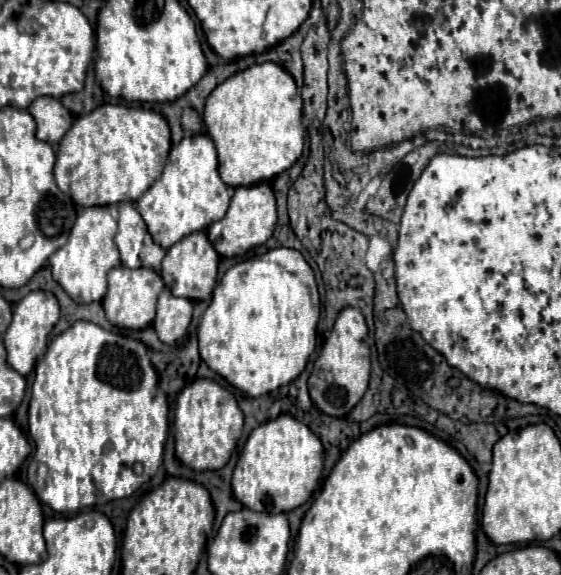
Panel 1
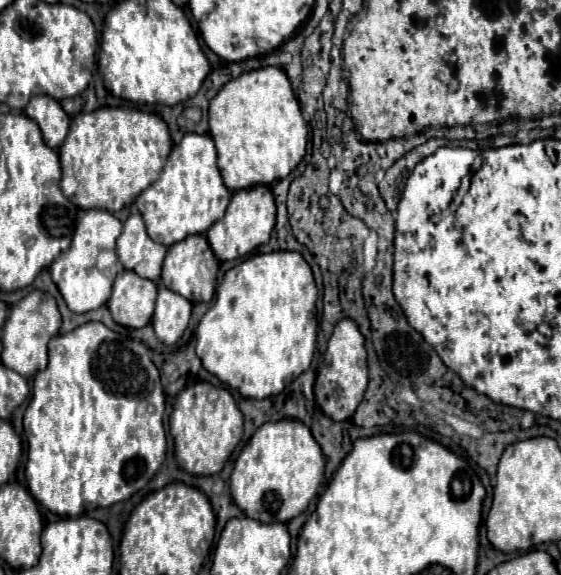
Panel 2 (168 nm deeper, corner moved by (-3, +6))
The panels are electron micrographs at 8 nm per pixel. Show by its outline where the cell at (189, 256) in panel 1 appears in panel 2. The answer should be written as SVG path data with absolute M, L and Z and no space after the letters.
M191 234L187 238L183 238L181 242L169 246L169 252L167 252L165 262L163 262L161 280L169 290L189 298L189 302L195 302L195 304L209 302L215 294L217 268L219 268L219 260L215 258L207 238L203 234Z

